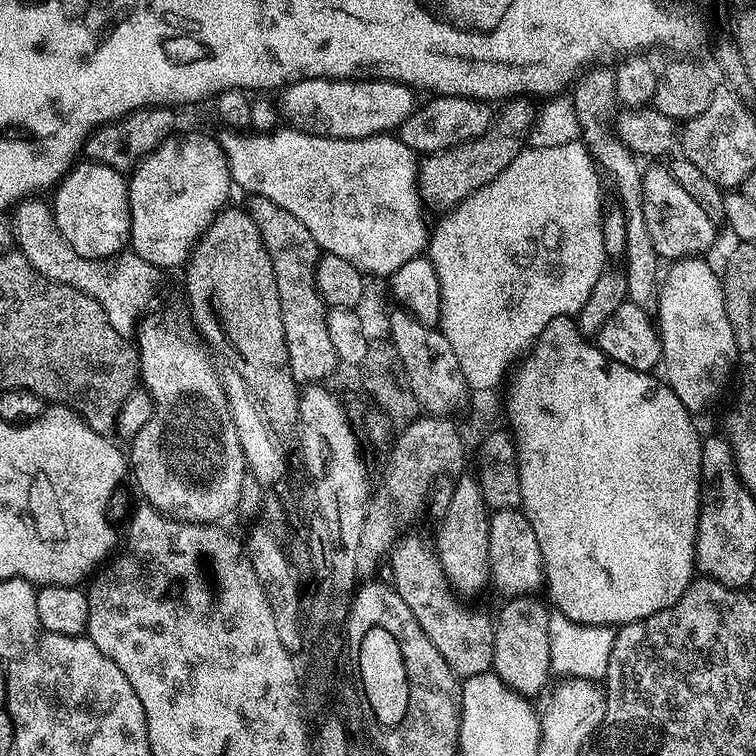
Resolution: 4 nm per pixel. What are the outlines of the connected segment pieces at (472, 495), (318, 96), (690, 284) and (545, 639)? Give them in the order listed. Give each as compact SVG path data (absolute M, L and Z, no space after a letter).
M464 474L457 480L460 481L453 486L452 493L448 496L448 505L444 508L440 529L436 532L434 551L452 592L461 597L462 595L476 596L484 587L487 589L490 584L490 562L488 561L490 510L484 505L475 475Z
M300 80L297 84L288 85L287 88L279 93L279 96L279 115L287 127L296 128L298 131L305 132L311 136L329 136L330 138L338 138L339 140L354 140L357 142L367 136L379 136L399 129L400 124L406 122L406 118L410 118L410 114L414 110L414 103L412 104L413 89L407 88L405 84L396 84L393 80Z
M704 258L675 261L663 273L658 309L658 331L662 368L668 371L666 383L678 394L688 411L699 414L724 388L732 363L738 359L735 334L724 304L721 277Z
M532 594L513 596L505 603L508 605L494 616L494 658L491 671L517 695L525 698L533 698L544 687L547 689L548 676L552 672L550 636L547 634L550 612L544 609L543 599L536 599L540 598Z

